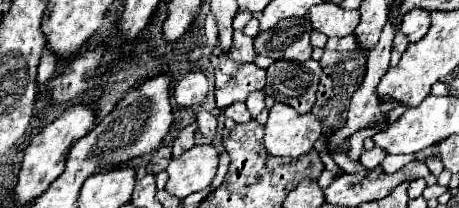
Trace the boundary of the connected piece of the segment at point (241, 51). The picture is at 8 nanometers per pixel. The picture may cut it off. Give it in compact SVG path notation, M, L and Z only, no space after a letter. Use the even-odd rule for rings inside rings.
M242 31L234 33L234 45L232 45L232 53L230 59L234 59L236 63L250 63L256 59L256 51L254 51L254 39L246 37Z

